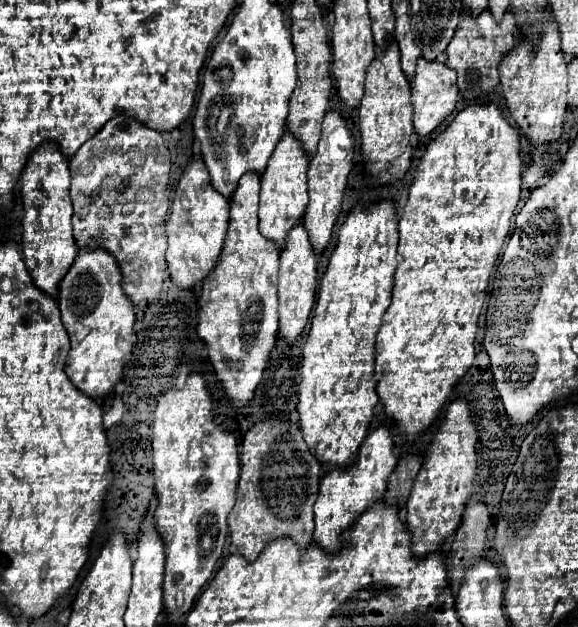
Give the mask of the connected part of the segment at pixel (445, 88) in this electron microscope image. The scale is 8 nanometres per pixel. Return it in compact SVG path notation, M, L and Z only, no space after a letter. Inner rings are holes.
M419 60L417 62L417 74L415 74L415 82L411 88L411 104L415 108L415 116L413 116L413 128L415 132L423 138L429 136L457 106L459 100L459 88L457 88L457 74L447 68L445 64L435 62L427 62L427 60Z

